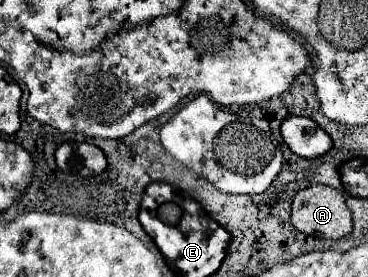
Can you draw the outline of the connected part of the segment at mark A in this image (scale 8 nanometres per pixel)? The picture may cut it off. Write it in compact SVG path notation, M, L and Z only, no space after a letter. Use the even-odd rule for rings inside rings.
M310 186L294 196L292 226L306 236L342 238L352 232L352 214L342 192L330 186Z

